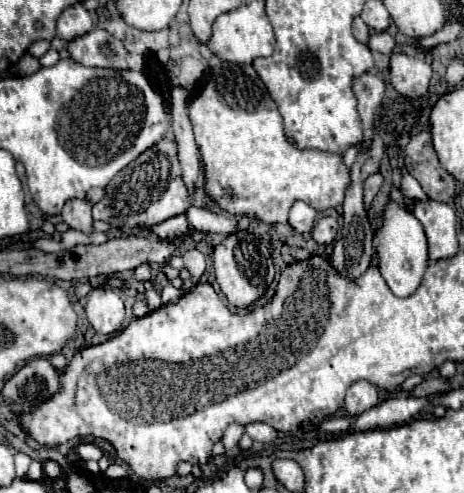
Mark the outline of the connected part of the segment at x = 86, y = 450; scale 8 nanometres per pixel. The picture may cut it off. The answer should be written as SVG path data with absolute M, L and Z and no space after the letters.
M84 443L84 445L78 445L78 455L84 459L84 461L90 461L90 459L100 459L100 449L96 447L96 445L92 445L92 443Z

